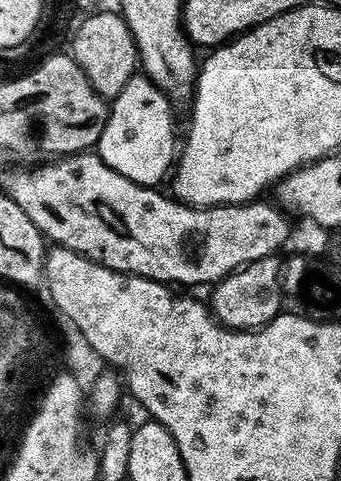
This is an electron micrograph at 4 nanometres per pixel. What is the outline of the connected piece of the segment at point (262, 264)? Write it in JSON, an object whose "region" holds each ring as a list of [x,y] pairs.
{"region":[[[275,256],[262,258],[214,283],[212,290],[215,291],[209,297],[209,305],[219,325],[231,330],[257,330],[281,313],[284,309],[283,298],[285,299],[285,266],[279,260]]]}

